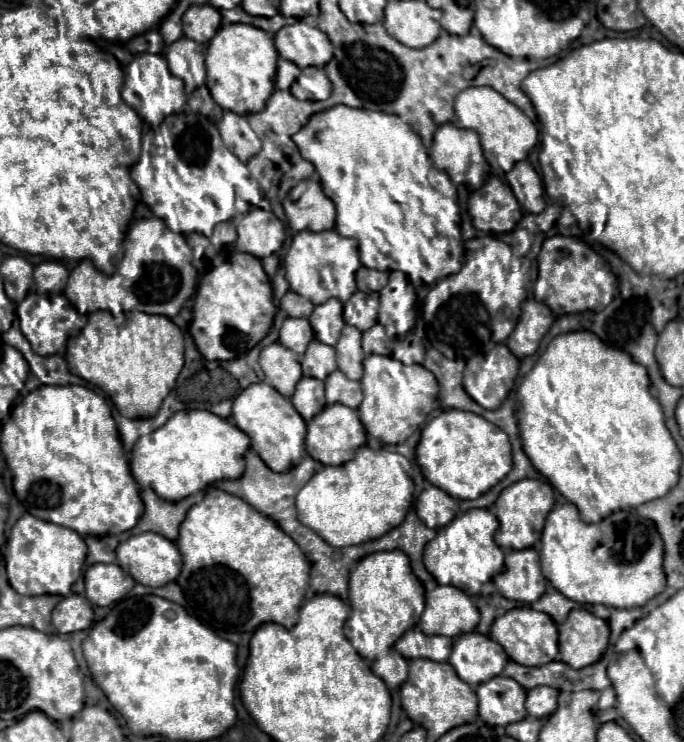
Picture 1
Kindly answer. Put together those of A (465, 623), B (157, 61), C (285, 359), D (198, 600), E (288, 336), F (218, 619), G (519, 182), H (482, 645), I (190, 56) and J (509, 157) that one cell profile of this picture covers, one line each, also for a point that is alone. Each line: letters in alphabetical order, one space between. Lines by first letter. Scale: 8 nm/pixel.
A
B
C
D F
E
G
H
I
J

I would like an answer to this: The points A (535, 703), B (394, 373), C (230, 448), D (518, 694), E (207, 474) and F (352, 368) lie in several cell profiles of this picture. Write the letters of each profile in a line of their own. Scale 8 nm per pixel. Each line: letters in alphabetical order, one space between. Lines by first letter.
A
B
C E
D
F

